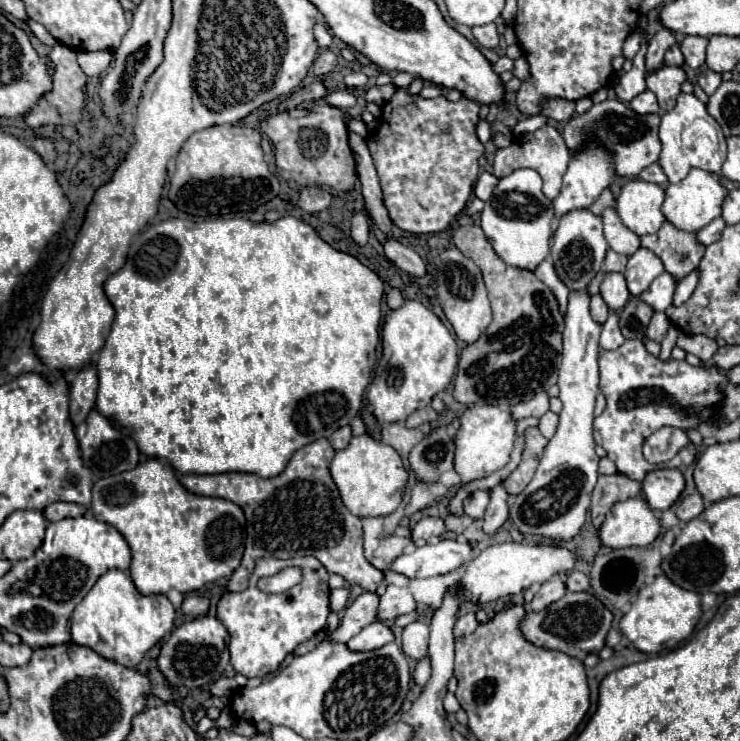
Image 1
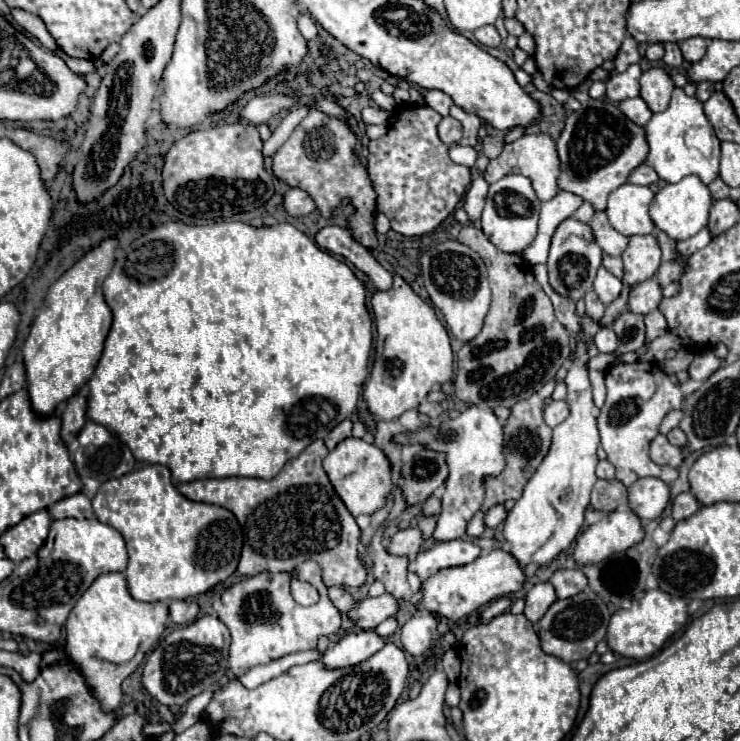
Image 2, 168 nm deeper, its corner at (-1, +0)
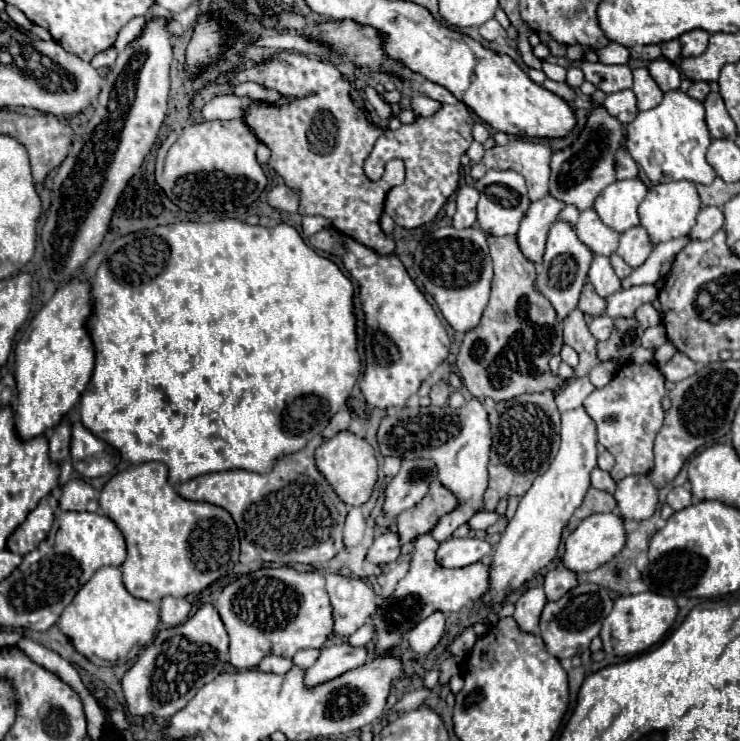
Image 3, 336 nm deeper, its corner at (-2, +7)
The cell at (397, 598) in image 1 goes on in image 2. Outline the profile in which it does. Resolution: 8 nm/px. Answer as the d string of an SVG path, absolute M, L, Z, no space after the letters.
M331 587L329 589L331 603L345 613L359 629L375 629L381 621L387 617L393 617L397 613L397 599L389 593L383 593L379 597L363 597L353 599L353 595L345 587Z

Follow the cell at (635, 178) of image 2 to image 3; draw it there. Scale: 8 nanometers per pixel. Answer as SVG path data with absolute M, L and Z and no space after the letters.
M620 150L616 154L616 176L618 176L618 180L638 176L638 164L632 160L632 156L626 150Z

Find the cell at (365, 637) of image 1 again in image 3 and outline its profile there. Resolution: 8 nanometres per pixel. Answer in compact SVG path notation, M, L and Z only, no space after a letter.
M348 642L326 646L316 664L306 670L304 684L316 686L324 680L332 680L352 668L358 668L360 664L366 662L366 658L368 658L366 646L350 646Z

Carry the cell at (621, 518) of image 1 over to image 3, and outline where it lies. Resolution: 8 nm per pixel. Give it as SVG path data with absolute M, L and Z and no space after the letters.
M614 512L592 514L564 542L566 552L562 564L572 572L590 572L596 570L600 564L608 562L612 556L616 556L624 548L624 544L626 544L626 530L624 530L624 518L620 514Z

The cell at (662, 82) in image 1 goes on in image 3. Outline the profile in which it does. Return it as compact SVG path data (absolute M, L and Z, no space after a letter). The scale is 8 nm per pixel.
M648 68L634 70L634 88L632 90L634 90L636 100L638 100L638 110L650 110L650 108L658 106L660 100L664 98L664 92L654 82Z

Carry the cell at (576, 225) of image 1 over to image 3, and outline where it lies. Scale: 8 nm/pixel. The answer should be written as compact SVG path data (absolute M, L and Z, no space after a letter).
M558 220L552 224L548 232L544 262L542 262L542 274L538 276L538 288L544 292L544 296L550 300L550 304L556 308L558 318L564 318L568 312L572 312L578 306L580 290L588 280L588 270L594 260L592 250L578 238L574 226L570 222Z

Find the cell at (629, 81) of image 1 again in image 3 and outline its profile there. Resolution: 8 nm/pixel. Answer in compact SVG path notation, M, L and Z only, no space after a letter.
M586 58L580 62L580 68L588 82L600 88L606 94L620 92L632 88L632 70L630 66L606 66L606 64L592 64Z

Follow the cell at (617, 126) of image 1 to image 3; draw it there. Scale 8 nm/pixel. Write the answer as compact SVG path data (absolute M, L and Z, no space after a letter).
M596 104L578 138L568 148L554 152L550 164L550 194L566 204L576 204L580 210L592 208L596 196L616 180L616 152L620 148L626 148L624 124L610 116L602 104Z

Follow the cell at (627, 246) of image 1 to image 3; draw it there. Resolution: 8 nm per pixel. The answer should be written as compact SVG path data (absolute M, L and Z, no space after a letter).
M592 208L580 212L580 218L574 228L576 228L576 234L580 236L580 240L594 254L610 256L616 252L618 242L620 242L620 234L616 230L608 228Z

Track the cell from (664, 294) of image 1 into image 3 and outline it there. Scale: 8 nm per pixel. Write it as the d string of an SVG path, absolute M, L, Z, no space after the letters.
M636 286L636 288L626 288L626 290L618 290L612 296L606 298L608 306L606 306L606 314L612 318L628 318L632 316L642 304L646 302L654 302L654 298L658 296L656 286Z

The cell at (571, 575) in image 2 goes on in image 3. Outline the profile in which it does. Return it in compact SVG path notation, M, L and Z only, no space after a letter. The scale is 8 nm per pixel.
M558 566L554 570L550 570L544 578L544 592L548 596L548 600L558 600L560 596L564 596L568 590L572 590L578 584L578 578L572 570Z

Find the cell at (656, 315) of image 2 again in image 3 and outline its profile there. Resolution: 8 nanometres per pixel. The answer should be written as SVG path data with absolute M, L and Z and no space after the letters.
M642 304L642 306L636 310L636 314L634 314L634 316L638 318L638 322L640 322L640 326L642 326L642 328L658 326L658 324L662 322L660 312L658 312L652 304Z

